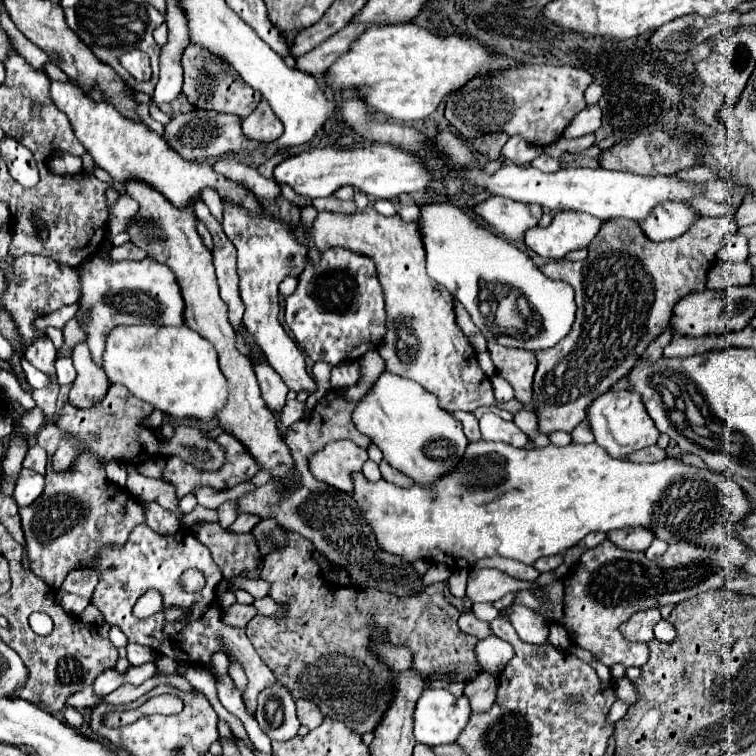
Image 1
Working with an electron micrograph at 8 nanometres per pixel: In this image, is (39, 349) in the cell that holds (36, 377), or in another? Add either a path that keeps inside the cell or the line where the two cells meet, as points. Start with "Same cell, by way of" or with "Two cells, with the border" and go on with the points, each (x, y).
Two cells, with the border (23, 357), (26, 357), (30, 364), (33, 364), (47, 375)

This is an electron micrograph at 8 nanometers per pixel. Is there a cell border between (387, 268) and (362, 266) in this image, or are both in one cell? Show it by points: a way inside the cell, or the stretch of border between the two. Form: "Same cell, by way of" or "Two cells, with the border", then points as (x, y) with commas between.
Two cells, with the border (321, 251), (326, 251), (333, 247), (346, 247), (365, 254), (374, 261), (384, 293), (387, 328), (386, 333), (383, 333), (380, 345), (377, 347)

